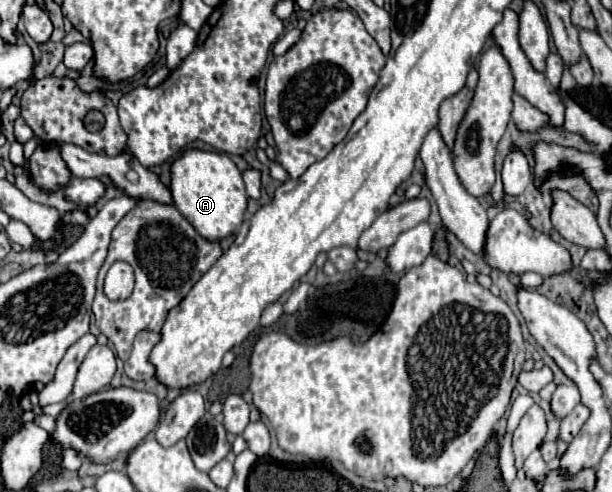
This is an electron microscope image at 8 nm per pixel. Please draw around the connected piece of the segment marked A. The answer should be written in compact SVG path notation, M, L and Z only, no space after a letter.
M186 149L174 163L172 163L172 179L170 191L176 209L196 227L196 231L212 241L224 239L234 233L246 213L246 191L240 169L234 161L224 153L214 151L200 151L200 149Z

